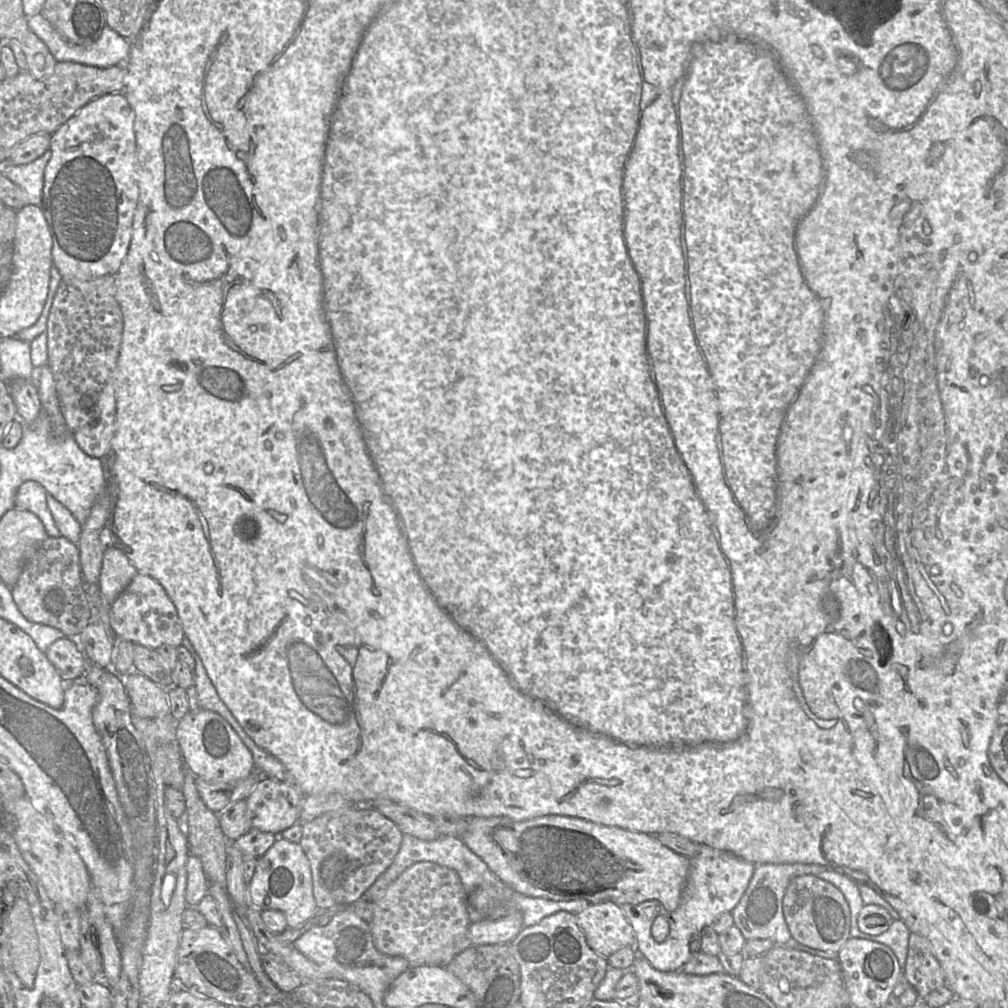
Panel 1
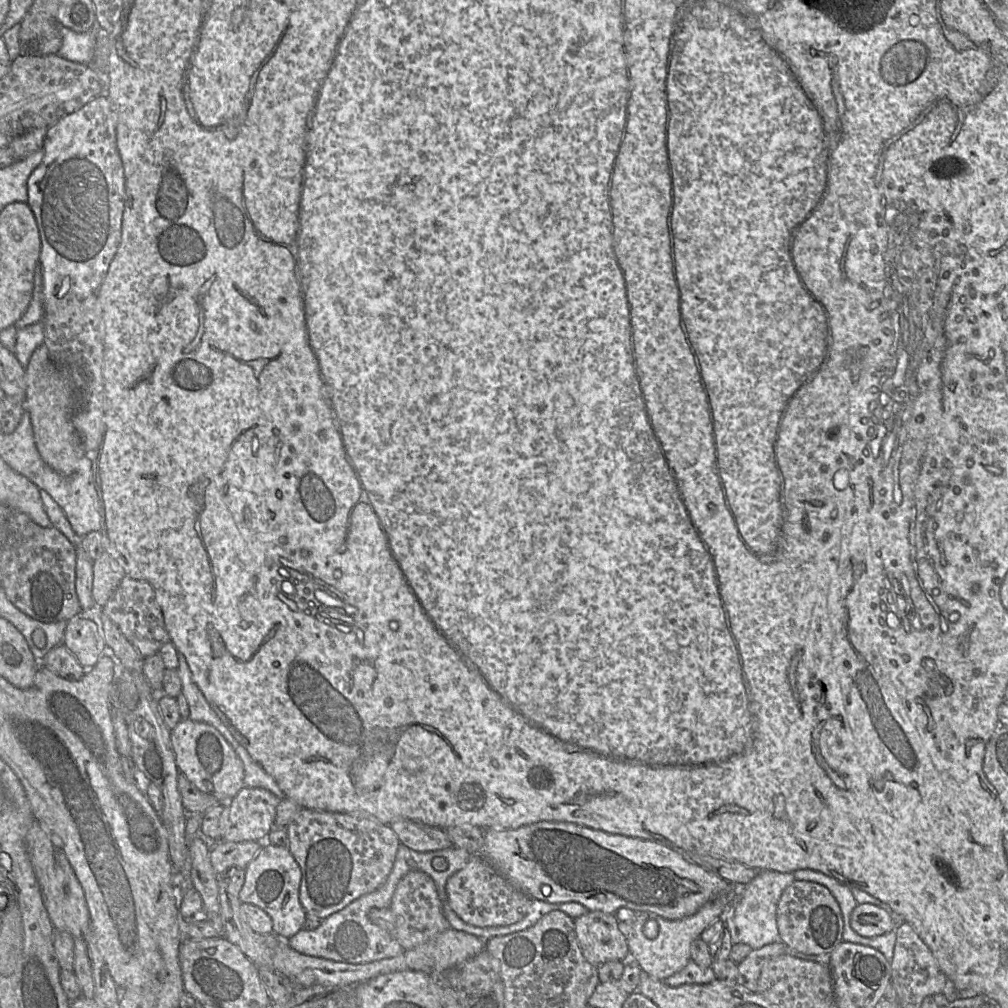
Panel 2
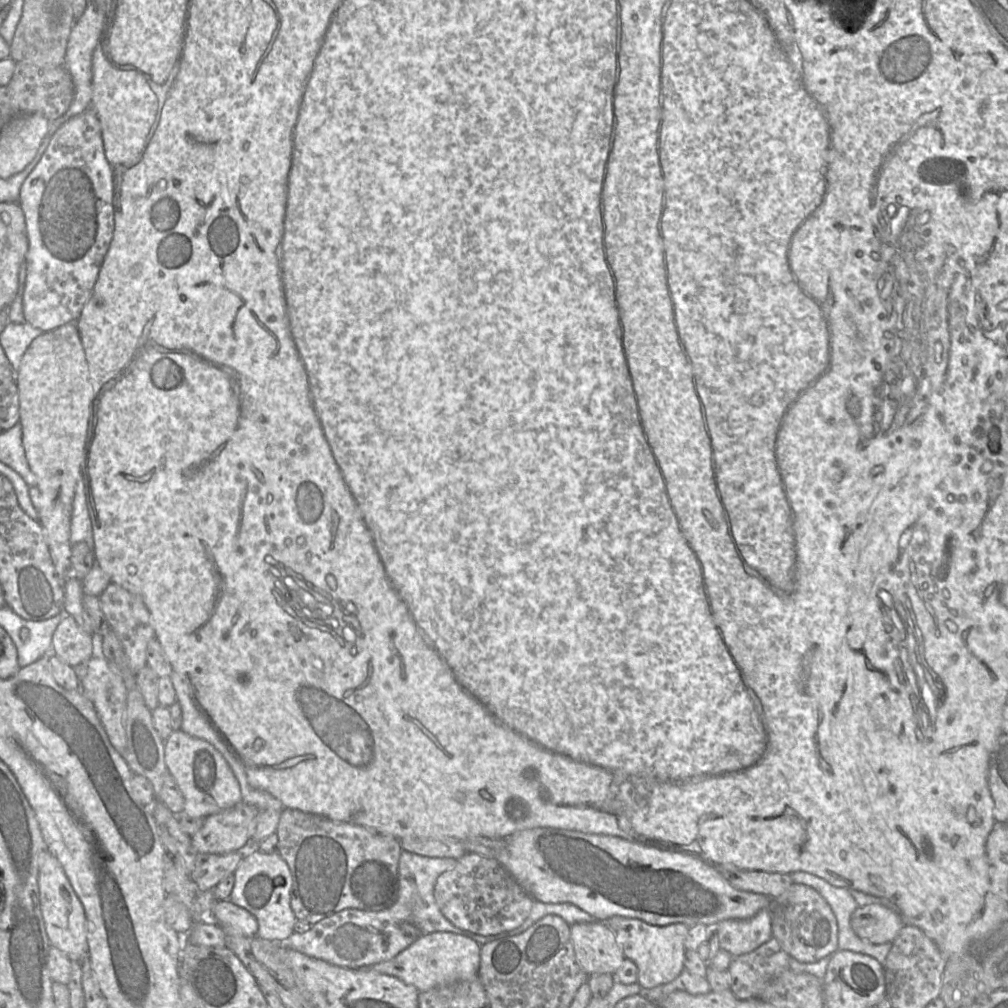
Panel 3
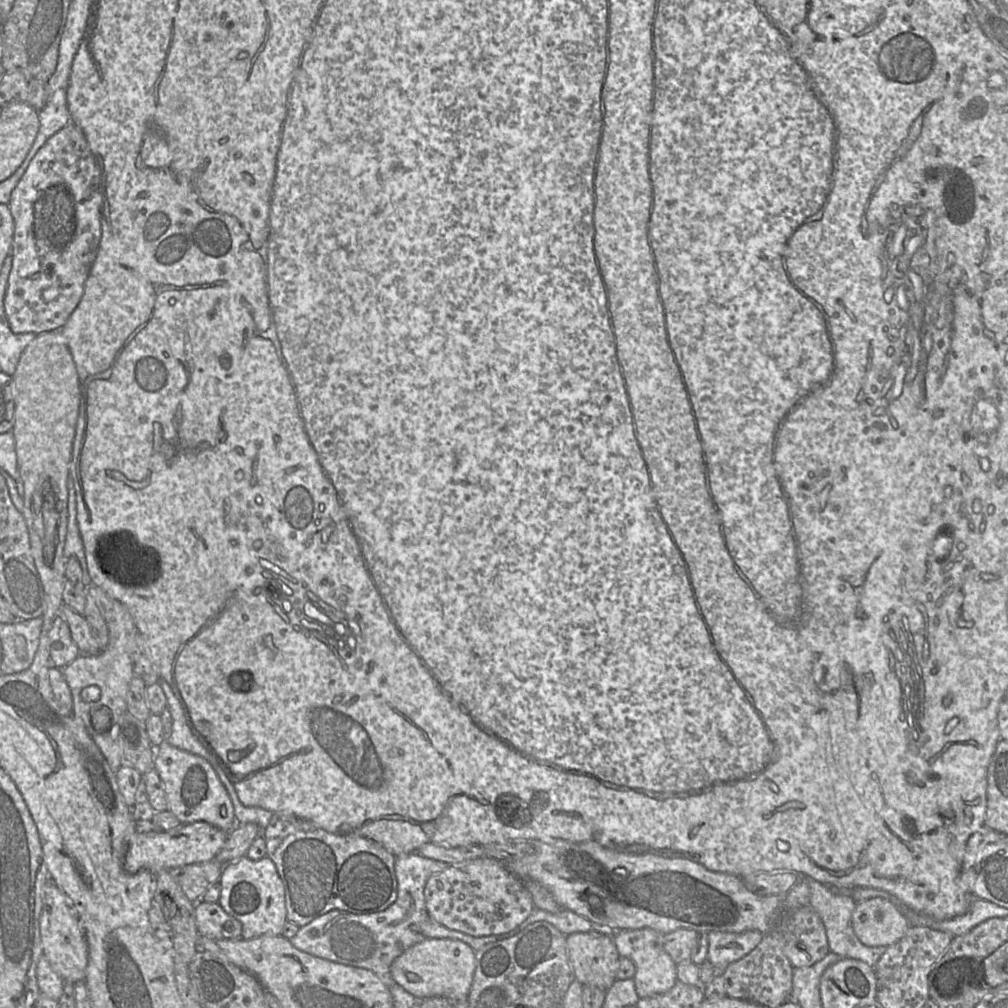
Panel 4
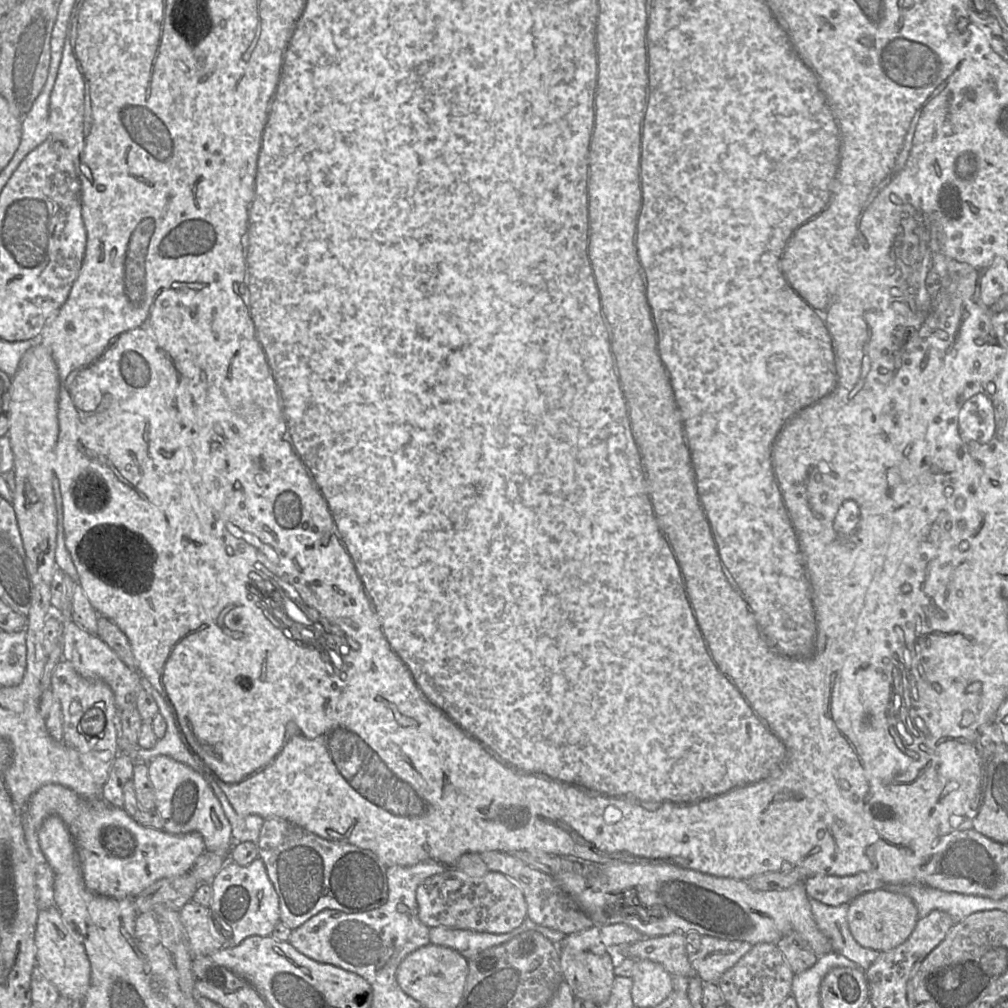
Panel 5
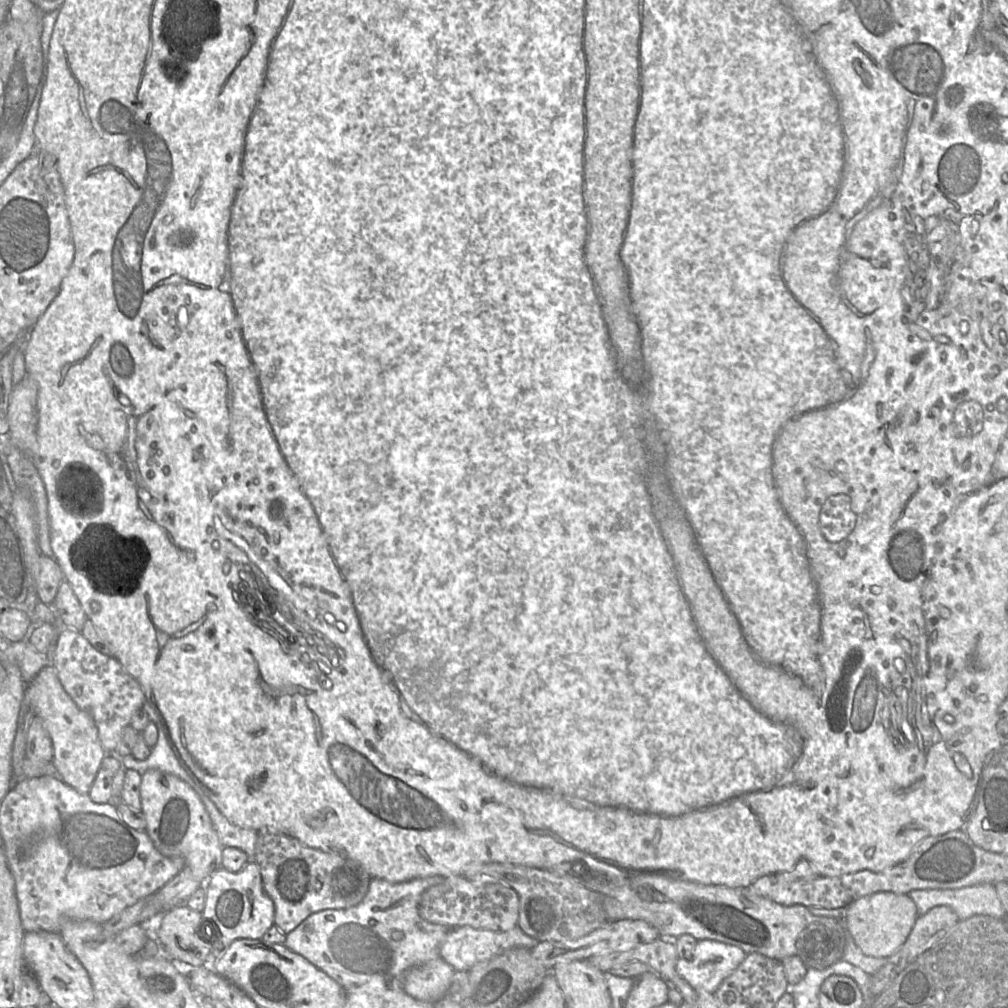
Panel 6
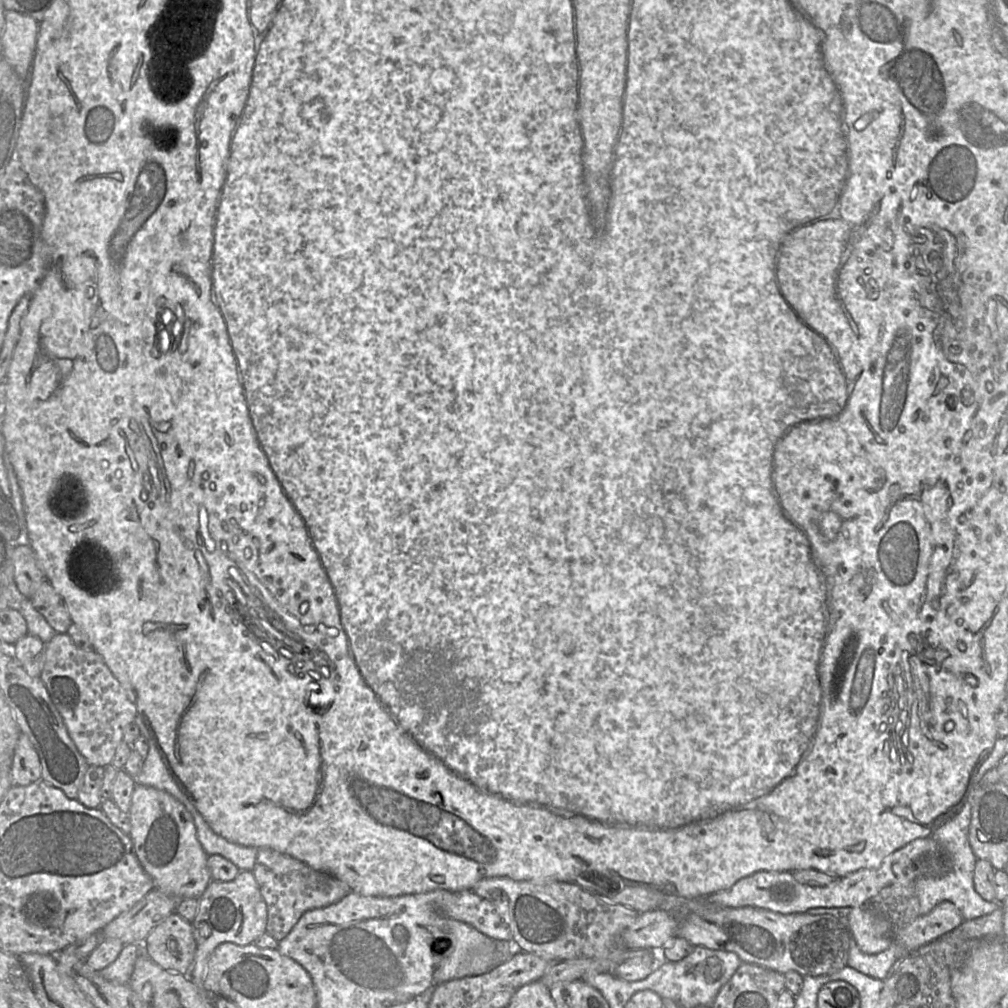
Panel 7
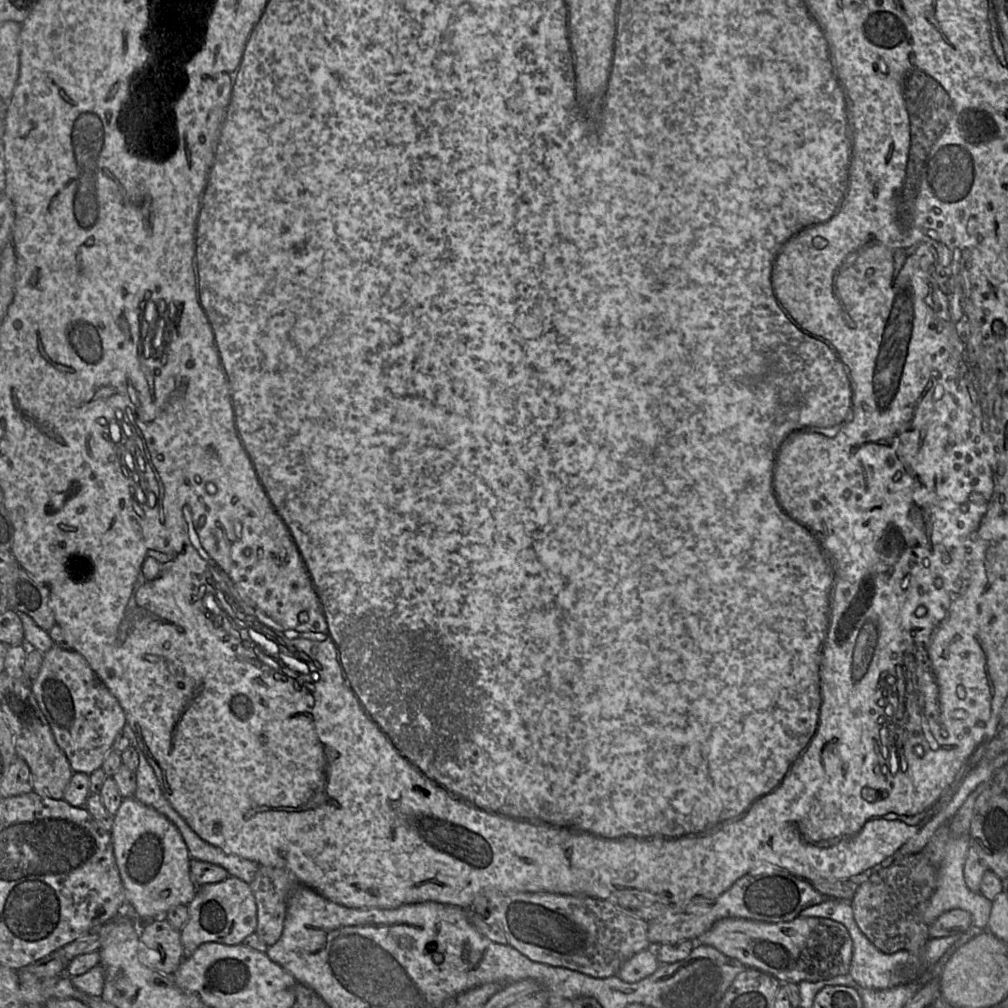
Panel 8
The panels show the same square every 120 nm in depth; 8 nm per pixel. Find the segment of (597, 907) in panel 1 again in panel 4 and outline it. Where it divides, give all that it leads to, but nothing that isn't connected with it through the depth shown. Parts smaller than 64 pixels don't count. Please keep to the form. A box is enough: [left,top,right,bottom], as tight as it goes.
[567,928,621,991]

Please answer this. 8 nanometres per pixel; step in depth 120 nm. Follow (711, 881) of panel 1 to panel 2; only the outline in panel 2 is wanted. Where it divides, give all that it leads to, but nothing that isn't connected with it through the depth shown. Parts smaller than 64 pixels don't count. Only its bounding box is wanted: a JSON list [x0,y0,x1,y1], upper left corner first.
[614,893,729,981]

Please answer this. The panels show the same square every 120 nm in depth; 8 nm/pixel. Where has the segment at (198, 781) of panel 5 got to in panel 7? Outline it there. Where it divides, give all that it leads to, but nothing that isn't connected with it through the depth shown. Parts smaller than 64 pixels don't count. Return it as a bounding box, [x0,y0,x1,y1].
[128,784,212,899]

